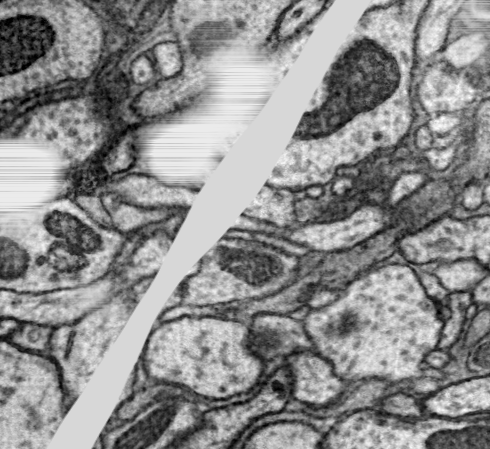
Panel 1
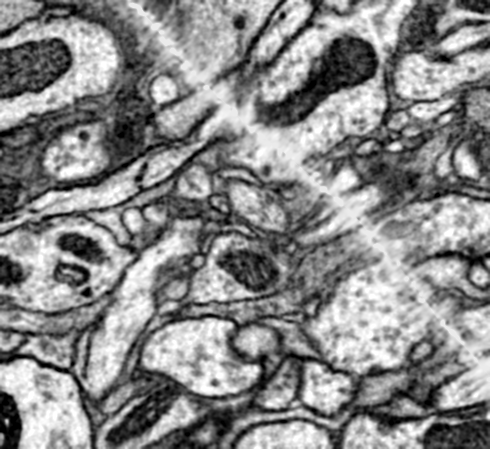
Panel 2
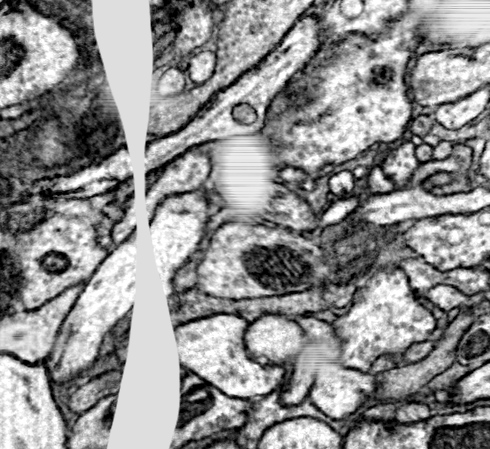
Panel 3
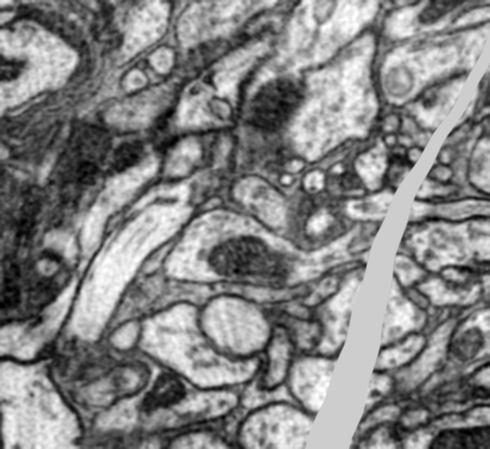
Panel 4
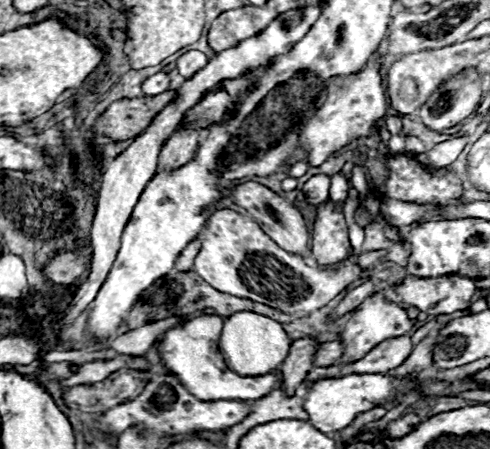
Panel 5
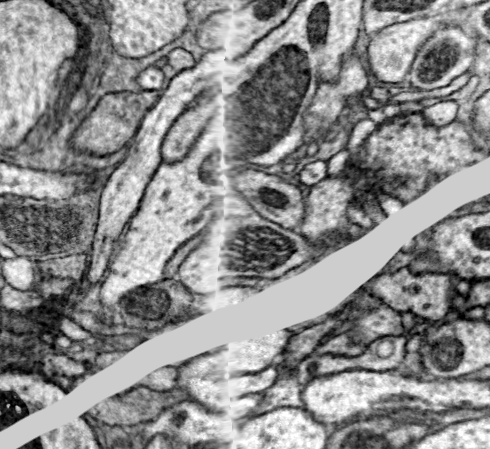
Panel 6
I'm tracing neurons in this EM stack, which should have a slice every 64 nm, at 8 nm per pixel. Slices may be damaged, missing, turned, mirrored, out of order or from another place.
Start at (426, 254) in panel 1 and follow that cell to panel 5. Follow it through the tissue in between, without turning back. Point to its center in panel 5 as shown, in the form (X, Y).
(480, 248)

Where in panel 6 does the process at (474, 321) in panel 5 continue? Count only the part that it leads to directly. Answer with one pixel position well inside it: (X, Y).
(463, 347)

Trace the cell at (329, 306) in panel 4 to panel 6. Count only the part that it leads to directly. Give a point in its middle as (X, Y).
(377, 322)

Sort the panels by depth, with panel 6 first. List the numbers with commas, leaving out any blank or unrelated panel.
6, 5, 4, 3, 2, 1

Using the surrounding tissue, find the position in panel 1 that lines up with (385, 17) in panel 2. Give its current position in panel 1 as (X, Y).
(403, 28)

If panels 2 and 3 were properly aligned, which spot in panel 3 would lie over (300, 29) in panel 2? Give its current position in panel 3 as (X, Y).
(322, 44)

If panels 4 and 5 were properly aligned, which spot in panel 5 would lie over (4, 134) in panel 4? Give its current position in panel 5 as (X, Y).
(18, 135)

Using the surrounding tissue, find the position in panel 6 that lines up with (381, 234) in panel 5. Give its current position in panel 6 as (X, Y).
(378, 205)

